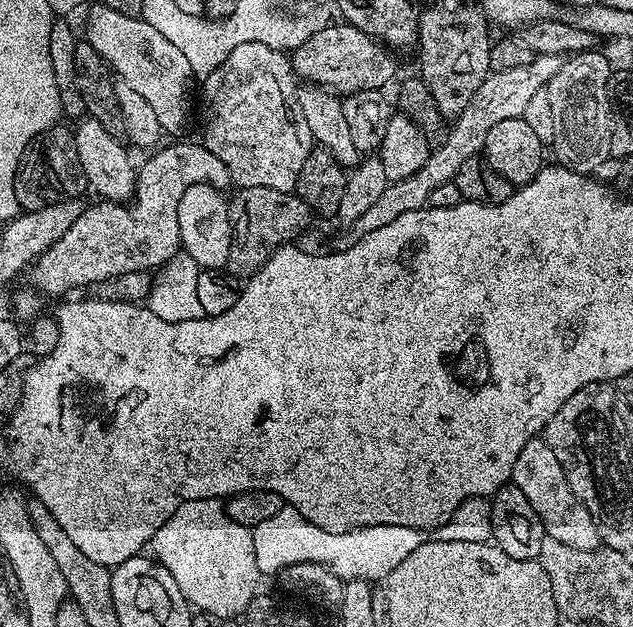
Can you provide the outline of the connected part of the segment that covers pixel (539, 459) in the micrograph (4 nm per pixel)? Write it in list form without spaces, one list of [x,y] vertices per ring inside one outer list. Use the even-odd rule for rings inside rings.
[[[543,437],[530,439],[526,448],[518,452],[510,482],[511,485],[522,488],[526,500],[530,500],[530,508],[538,512],[538,520],[542,520],[547,537],[579,550],[594,550],[601,545],[600,533],[590,512],[570,488],[566,472],[562,464],[558,464],[558,456],[554,456],[554,448],[550,448],[550,444]]]

